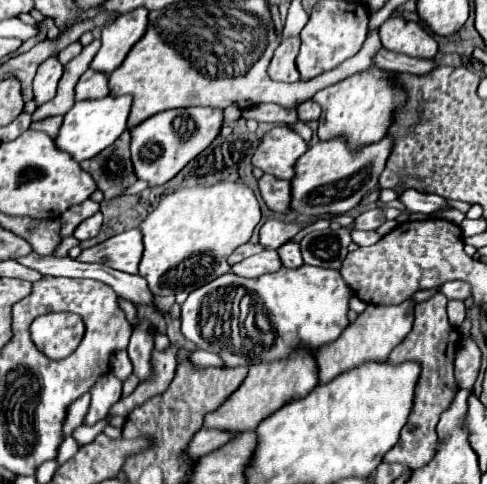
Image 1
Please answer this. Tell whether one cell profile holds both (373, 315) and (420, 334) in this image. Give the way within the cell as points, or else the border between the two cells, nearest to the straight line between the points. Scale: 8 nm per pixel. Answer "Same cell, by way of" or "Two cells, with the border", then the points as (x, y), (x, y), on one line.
Two cells, with the border (389, 361), (392, 350), (398, 344), (401, 344), (410, 333), (410, 330), (412, 330), (417, 303)

